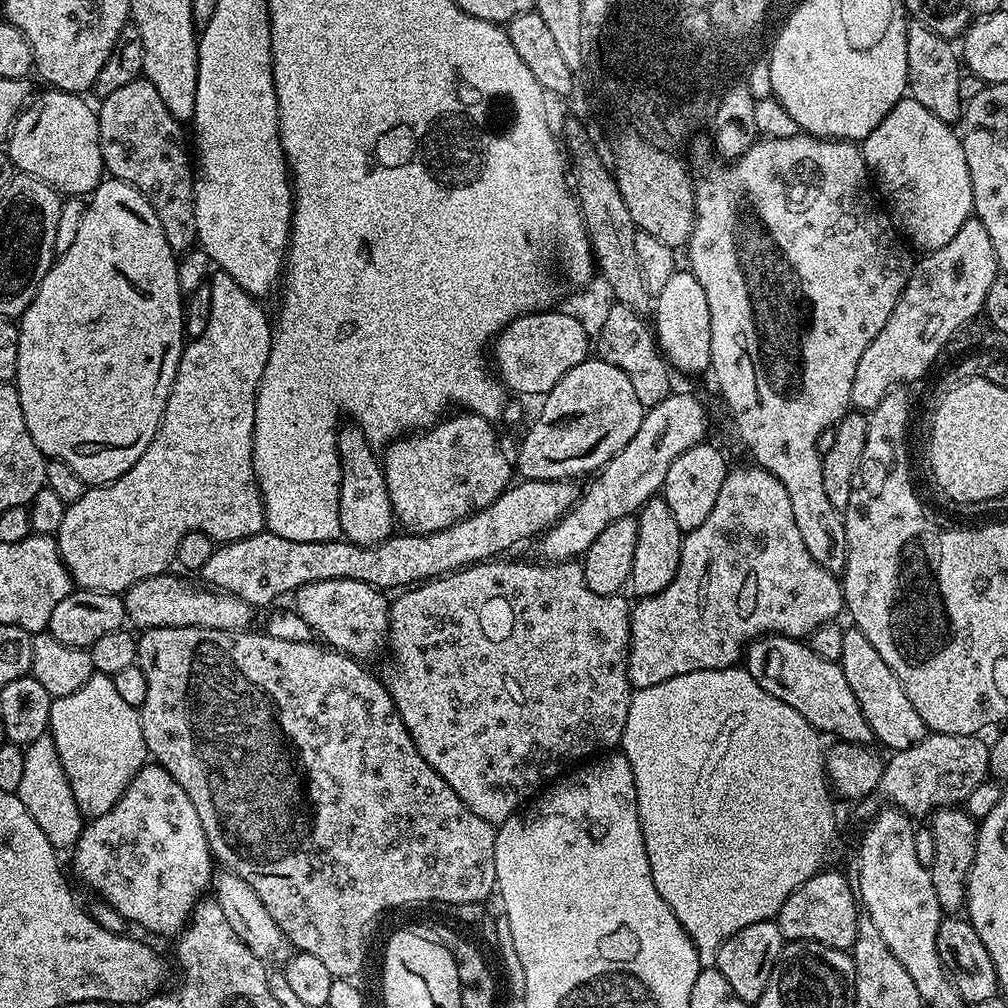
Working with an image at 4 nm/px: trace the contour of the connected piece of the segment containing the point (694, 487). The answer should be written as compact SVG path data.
M708 443L695 444L686 450L686 454L678 454L678 458L670 462L670 470L666 470L662 495L666 506L670 506L670 514L674 514L674 522L678 522L684 534L694 531L710 518L710 510L714 510L714 502L718 502L718 490L722 490L722 482L730 471L730 464L724 461L723 454Z

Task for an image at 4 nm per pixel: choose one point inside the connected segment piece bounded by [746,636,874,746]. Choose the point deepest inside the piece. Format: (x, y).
(785, 666)

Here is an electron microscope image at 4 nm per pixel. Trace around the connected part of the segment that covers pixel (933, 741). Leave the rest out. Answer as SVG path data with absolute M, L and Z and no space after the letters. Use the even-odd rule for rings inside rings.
M933 732L914 746L901 752L892 752L887 757L884 773L880 779L878 796L888 800L891 807L899 808L909 818L927 817L937 808L951 808L963 805L974 786L985 783L988 776L989 741L975 736L942 734Z

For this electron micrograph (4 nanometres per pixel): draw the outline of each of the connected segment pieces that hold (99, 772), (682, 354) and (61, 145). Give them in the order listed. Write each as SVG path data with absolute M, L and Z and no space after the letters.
M94 674L74 694L57 696L52 701L48 732L54 746L58 750L58 758L62 762L62 770L66 770L66 778L70 782L70 790L74 790L74 802L78 802L78 810L86 818L106 814L122 798L128 783L134 778L139 768L144 767L149 759L148 747L142 738L142 722L139 711L129 706L118 689L114 686L112 677Z
M675 270L654 296L654 339L669 365L680 372L705 372L712 367L710 305L702 282L690 270Z
M48 90L44 104L33 99L25 107L6 141L8 157L17 173L38 178L65 197L87 197L100 185L106 176L104 152L100 149L100 117L84 99L74 92Z

